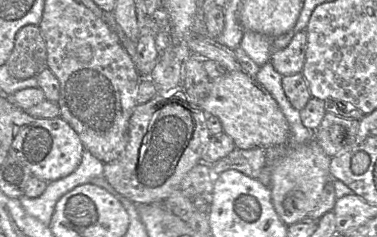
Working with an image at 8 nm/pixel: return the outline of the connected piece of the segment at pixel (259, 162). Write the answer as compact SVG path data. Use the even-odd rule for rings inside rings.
M235 148L226 157L213 163L210 169L215 176L227 170L237 170L252 179L257 179L266 163L265 152L264 148Z

